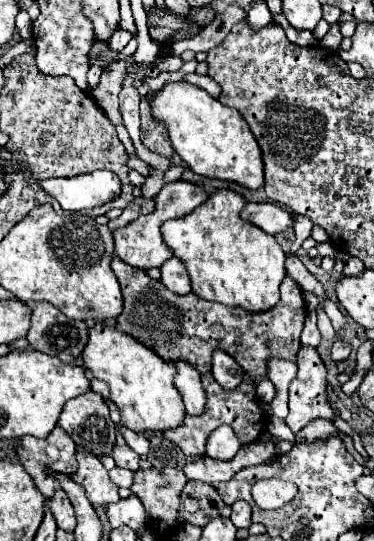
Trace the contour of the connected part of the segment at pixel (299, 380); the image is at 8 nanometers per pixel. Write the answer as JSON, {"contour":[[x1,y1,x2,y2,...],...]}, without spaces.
{"contour":[[302,346,296,364,298,374,290,384,290,414,286,424,298,432,308,420,323,418,333,422,335,414,328,404,326,366,322,364,316,348]]}

